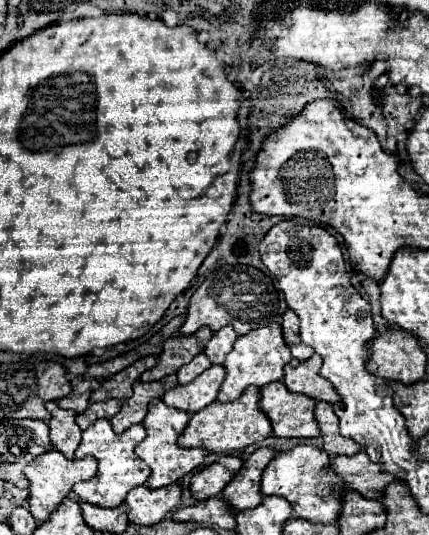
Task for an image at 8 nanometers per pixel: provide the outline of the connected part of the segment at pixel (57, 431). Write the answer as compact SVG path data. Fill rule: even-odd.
M54 401L46 403L46 409L50 411L50 443L54 445L56 451L64 453L68 459L74 459L74 451L80 443L82 431L76 425L76 413L74 411L64 411L60 409Z

